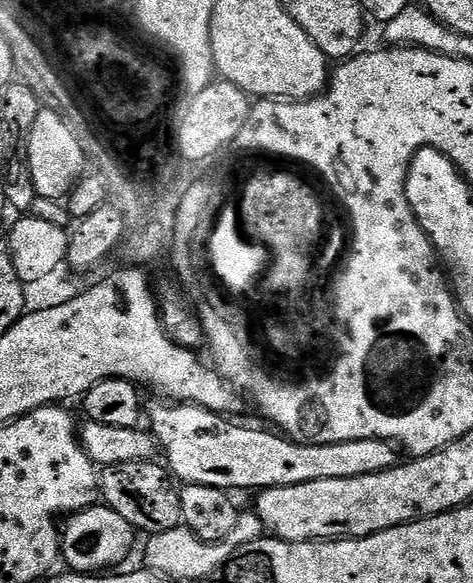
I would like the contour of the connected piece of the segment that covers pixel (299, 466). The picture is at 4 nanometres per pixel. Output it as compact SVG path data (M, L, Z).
M157 402L148 405L147 424L154 436L170 473L182 485L198 484L199 486L215 486L226 490L233 488L282 488L283 486L299 486L303 482L323 482L323 478L359 478L363 474L379 473L391 469L399 462L398 449L392 441L379 439L352 440L335 444L297 444L280 433L247 428L235 424L226 415L213 412L209 408L200 408L197 404L180 402Z

